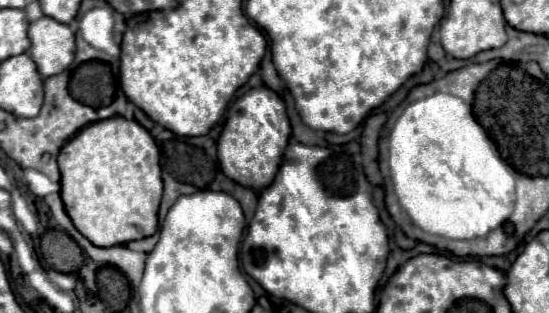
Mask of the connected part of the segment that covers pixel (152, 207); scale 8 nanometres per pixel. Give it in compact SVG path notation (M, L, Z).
M122 116L94 122L60 150L58 166L66 214L94 246L126 244L156 232L162 198L160 150L142 124Z

